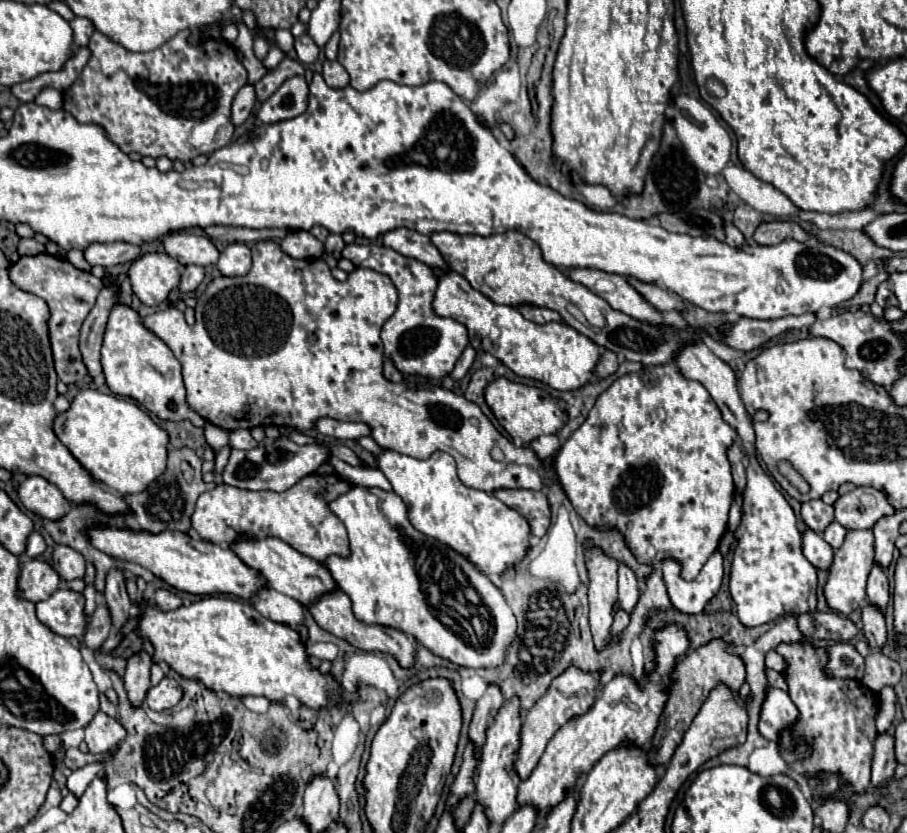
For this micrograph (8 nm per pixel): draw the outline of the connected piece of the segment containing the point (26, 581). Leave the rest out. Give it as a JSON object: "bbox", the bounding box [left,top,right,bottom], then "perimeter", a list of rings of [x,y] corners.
{"bbox":[18,560,60,602],"perimeter":[[[30,560],[22,564],[20,578],[18,578],[18,598],[40,602],[54,594],[60,586],[60,576],[48,562]]]}

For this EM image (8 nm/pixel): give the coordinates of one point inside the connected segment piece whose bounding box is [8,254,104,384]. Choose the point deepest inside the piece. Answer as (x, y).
(70, 294)

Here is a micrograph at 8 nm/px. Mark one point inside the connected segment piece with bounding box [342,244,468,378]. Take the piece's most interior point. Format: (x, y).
(419, 342)

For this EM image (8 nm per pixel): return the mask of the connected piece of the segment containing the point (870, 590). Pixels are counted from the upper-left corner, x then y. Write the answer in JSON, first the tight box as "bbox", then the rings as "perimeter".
{"bbox":[866,564,888,612],"perimeter":[[[874,564],[870,578],[868,578],[868,588],[866,588],[866,600],[872,606],[878,606],[882,612],[886,612],[888,606],[888,578],[886,572]]]}

